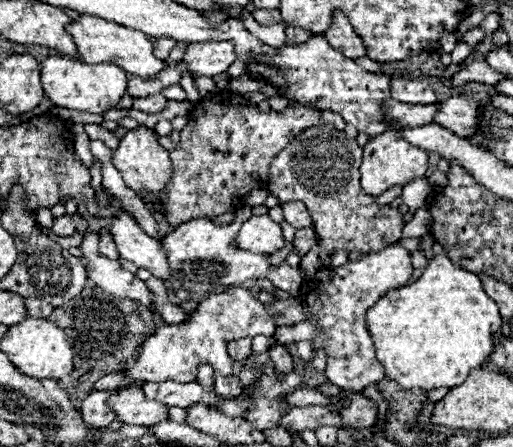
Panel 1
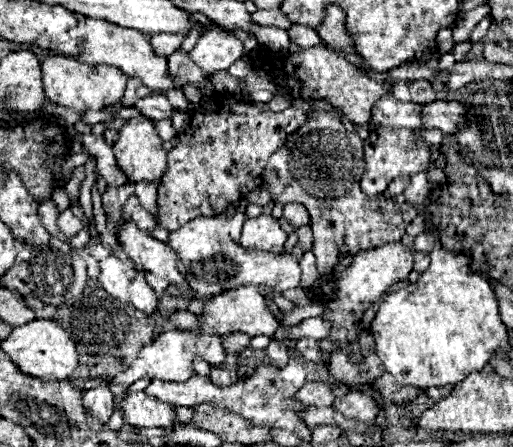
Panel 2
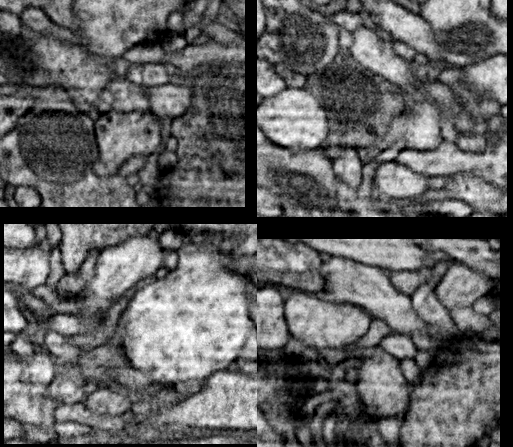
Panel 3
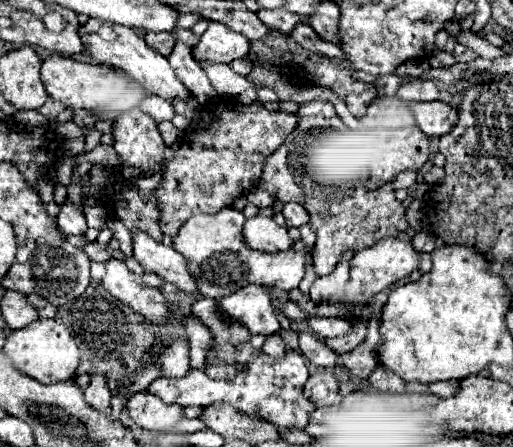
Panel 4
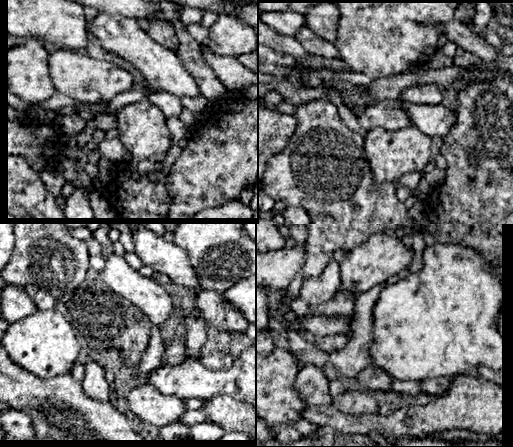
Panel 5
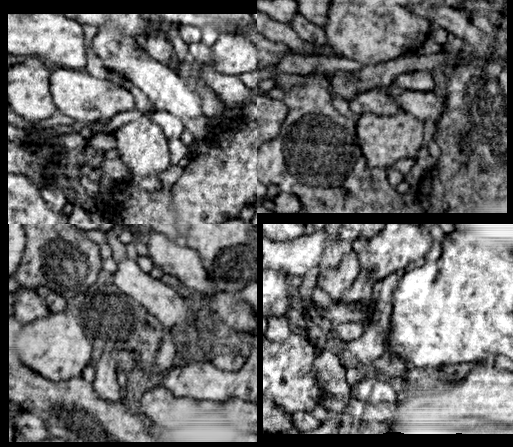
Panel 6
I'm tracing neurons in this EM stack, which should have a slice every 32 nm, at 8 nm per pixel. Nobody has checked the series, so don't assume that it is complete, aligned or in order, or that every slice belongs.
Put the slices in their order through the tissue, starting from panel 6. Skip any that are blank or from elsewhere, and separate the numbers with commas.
6, 5, 4, 3, 2, 1

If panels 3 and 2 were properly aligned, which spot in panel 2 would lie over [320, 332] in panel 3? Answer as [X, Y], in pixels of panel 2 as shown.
[77, 93]

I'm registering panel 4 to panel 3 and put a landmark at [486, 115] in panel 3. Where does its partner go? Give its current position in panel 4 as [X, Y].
[236, 346]

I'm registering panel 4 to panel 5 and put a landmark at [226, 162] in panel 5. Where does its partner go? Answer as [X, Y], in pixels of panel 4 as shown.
[219, 168]

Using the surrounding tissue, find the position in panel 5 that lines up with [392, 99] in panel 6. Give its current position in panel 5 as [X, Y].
[401, 113]

